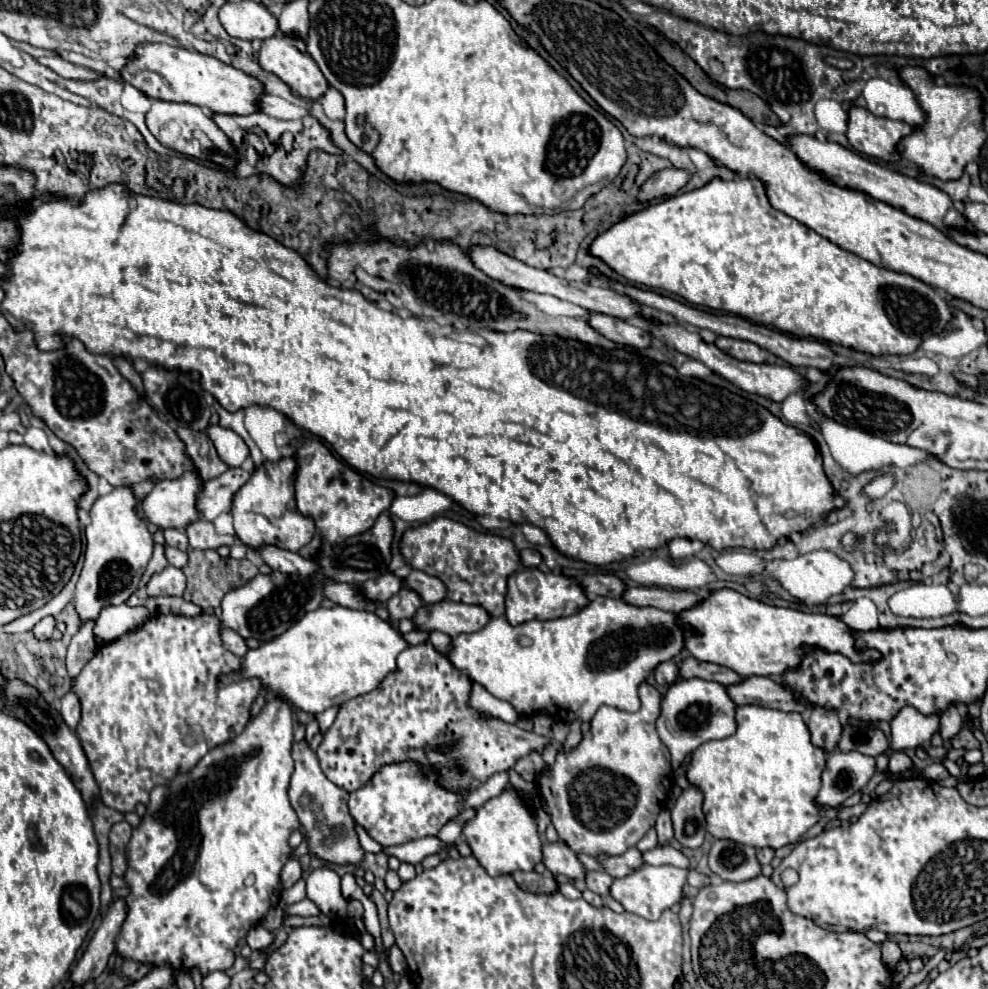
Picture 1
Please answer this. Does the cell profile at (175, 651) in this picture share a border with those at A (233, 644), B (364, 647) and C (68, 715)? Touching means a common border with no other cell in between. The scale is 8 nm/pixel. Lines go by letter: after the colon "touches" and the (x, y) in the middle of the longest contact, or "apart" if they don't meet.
A: touches (225, 647)
B: touches (236, 681)
C: touches (80, 708)

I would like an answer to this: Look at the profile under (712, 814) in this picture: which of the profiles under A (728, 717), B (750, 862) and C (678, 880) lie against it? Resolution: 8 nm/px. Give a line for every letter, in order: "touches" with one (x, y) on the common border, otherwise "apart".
A: touches (720, 739)
B: touches (737, 842)
C: apart

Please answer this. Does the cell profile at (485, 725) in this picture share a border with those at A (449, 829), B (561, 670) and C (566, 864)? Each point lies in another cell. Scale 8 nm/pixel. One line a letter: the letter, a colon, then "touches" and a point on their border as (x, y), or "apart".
A: apart
B: touches (458, 669)
C: apart

